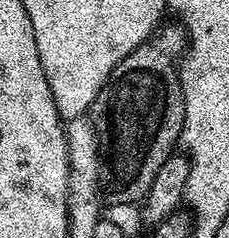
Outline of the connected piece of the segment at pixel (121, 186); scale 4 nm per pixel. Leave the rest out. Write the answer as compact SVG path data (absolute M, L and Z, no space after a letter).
M163 24L150 40L116 63L88 110L100 135L101 156L114 161L110 193L118 201L141 202L145 198L156 171L175 152L182 135L184 95L177 68L188 42L181 24L173 24Z

